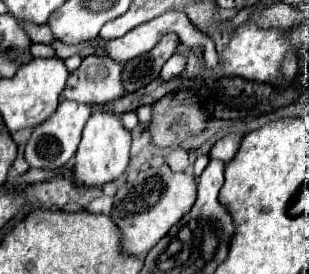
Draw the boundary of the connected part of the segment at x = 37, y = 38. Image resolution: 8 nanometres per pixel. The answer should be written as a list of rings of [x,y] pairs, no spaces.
[[[20,22],[22,28],[26,30],[26,34],[30,36],[32,42],[40,42],[40,44],[48,44],[54,40],[52,32],[48,26],[34,26],[34,22]]]

